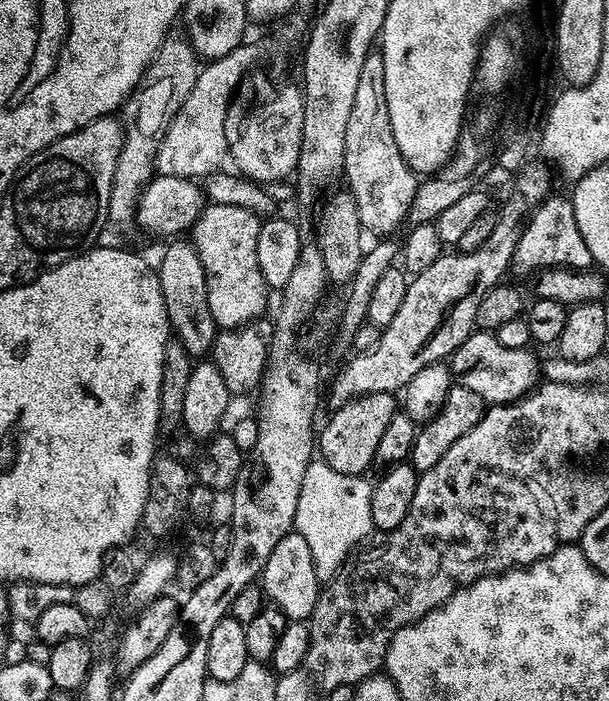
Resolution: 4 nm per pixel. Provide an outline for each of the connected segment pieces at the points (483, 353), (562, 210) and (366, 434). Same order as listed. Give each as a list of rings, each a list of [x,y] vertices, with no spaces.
[[[473,330],[458,346],[458,350],[450,357],[451,375],[466,390],[474,390],[478,398],[482,398],[485,405],[512,404],[515,400],[520,400],[537,387],[542,376],[542,364],[532,350],[519,348],[510,350],[510,346],[502,346],[498,338],[491,332],[483,330]]]
[[[557,194],[549,195],[547,200],[537,206],[529,215],[524,232],[518,238],[518,246],[514,250],[511,271],[539,273],[557,266],[569,268],[593,267],[590,250],[586,250],[586,242],[582,242],[582,234],[578,230],[578,222],[574,218],[574,206],[571,199],[564,200]]]
[[[374,392],[356,396],[337,407],[329,418],[328,425],[318,432],[318,452],[322,460],[341,474],[364,476],[368,467],[373,467],[378,441],[386,431],[390,418],[398,410],[397,397],[391,392]]]

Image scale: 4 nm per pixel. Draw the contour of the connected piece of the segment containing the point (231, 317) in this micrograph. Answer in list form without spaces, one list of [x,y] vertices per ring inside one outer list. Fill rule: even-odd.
[[[209,203],[190,230],[190,243],[196,247],[196,252],[202,258],[202,270],[206,270],[210,314],[221,329],[242,328],[267,313],[264,311],[268,308],[270,289],[266,278],[262,278],[262,270],[258,270],[258,230],[261,223],[261,217],[255,216],[250,210],[242,210],[242,206]]]

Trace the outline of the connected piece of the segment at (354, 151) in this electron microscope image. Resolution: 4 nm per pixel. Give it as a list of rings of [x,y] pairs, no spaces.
[[[376,50],[369,52],[366,62],[362,62],[354,107],[350,110],[350,122],[346,122],[343,179],[346,191],[354,198],[360,227],[365,233],[373,232],[376,238],[392,238],[400,227],[405,227],[408,211],[414,202],[418,176],[406,158],[402,158],[398,142],[394,142],[390,110],[386,106],[386,66],[383,56]]]

